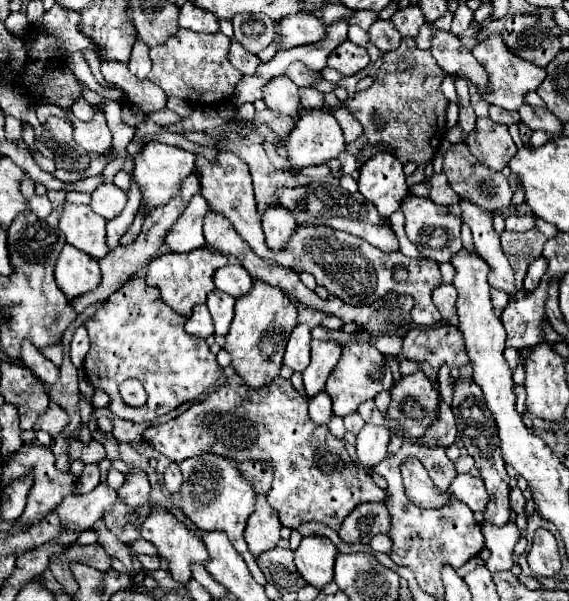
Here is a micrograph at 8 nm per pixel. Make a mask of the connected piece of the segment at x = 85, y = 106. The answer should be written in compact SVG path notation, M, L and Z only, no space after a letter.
M86 100L74 102L74 104L72 104L72 112L74 112L74 116L76 116L78 120L82 120L82 122L86 122L88 118L94 116L94 110L90 108L90 104L88 104Z

